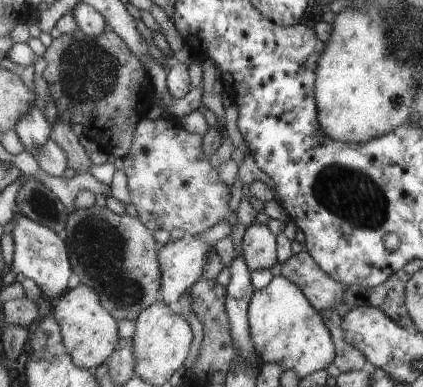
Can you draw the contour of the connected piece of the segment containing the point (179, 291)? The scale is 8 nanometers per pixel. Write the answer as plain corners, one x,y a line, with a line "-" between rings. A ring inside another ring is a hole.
187,234
164,245
160,251
161,289
157,300
166,305
182,301
190,288
201,280
201,275
208,265
208,251
212,245

